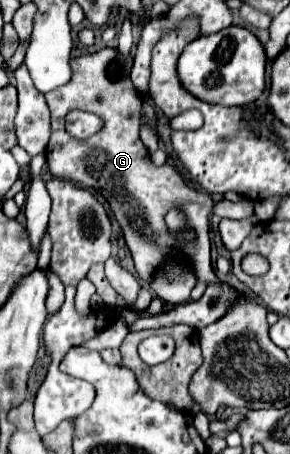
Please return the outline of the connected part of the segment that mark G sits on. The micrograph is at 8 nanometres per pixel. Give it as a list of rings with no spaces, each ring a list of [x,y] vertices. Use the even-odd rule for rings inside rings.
[[[102,49],[98,53],[72,59],[72,81],[46,93],[46,101],[52,111],[52,137],[46,149],[46,163],[54,177],[70,179],[82,187],[94,187],[106,197],[112,213],[122,225],[126,245],[144,283],[148,283],[148,275],[152,275],[152,267],[156,267],[156,259],[160,259],[160,251],[164,251],[164,243],[168,243],[168,239],[164,239],[164,215],[172,209],[172,205],[184,207],[188,223],[192,223],[192,229],[196,231],[192,255],[196,255],[198,281],[214,283],[218,277],[210,265],[208,237],[208,219],[212,215],[214,201],[210,195],[188,187],[184,177],[172,165],[156,167],[150,161],[150,153],[138,135],[142,103],[130,79],[120,73],[116,57],[118,53],[114,49]],[[72,109],[98,113],[104,119],[104,131],[86,141],[72,139],[72,135],[64,131],[64,115]]]

